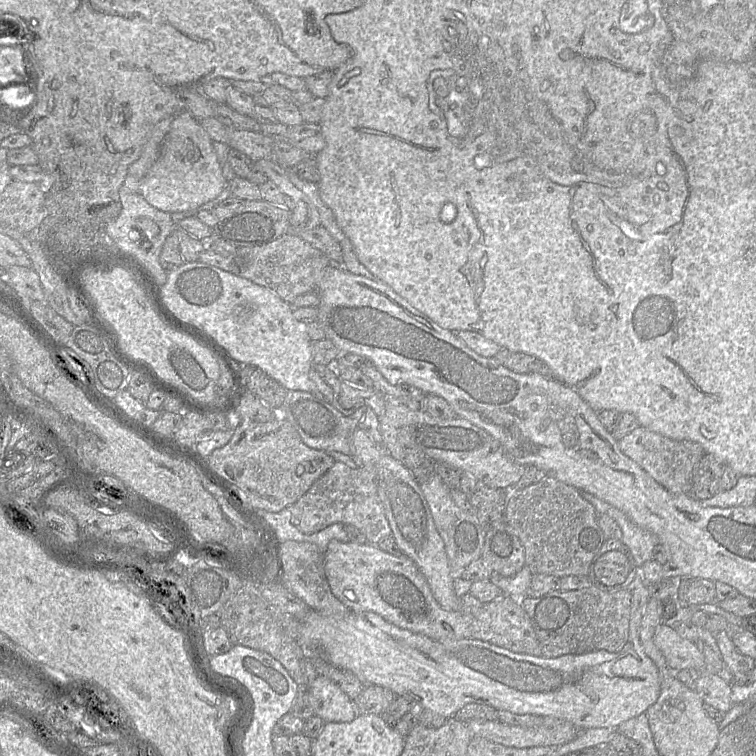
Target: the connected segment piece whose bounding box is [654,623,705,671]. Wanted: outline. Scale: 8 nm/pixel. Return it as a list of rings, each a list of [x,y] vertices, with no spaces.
[[[661,623],[657,626],[654,643],[663,653],[667,665],[673,670],[700,670],[705,664],[705,658],[695,643],[682,638],[674,629]]]

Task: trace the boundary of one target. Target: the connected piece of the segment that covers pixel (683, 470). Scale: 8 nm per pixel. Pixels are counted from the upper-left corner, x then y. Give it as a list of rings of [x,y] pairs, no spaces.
[[[642,426],[619,440],[618,446],[656,482],[675,494],[689,494],[693,470],[705,453],[699,443],[690,440],[673,440]]]

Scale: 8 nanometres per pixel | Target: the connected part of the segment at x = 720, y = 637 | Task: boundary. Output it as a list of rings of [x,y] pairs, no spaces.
[[[720,631],[713,634],[725,664],[725,675],[732,684],[748,684],[749,671],[754,667],[755,659],[738,651],[730,633]]]

